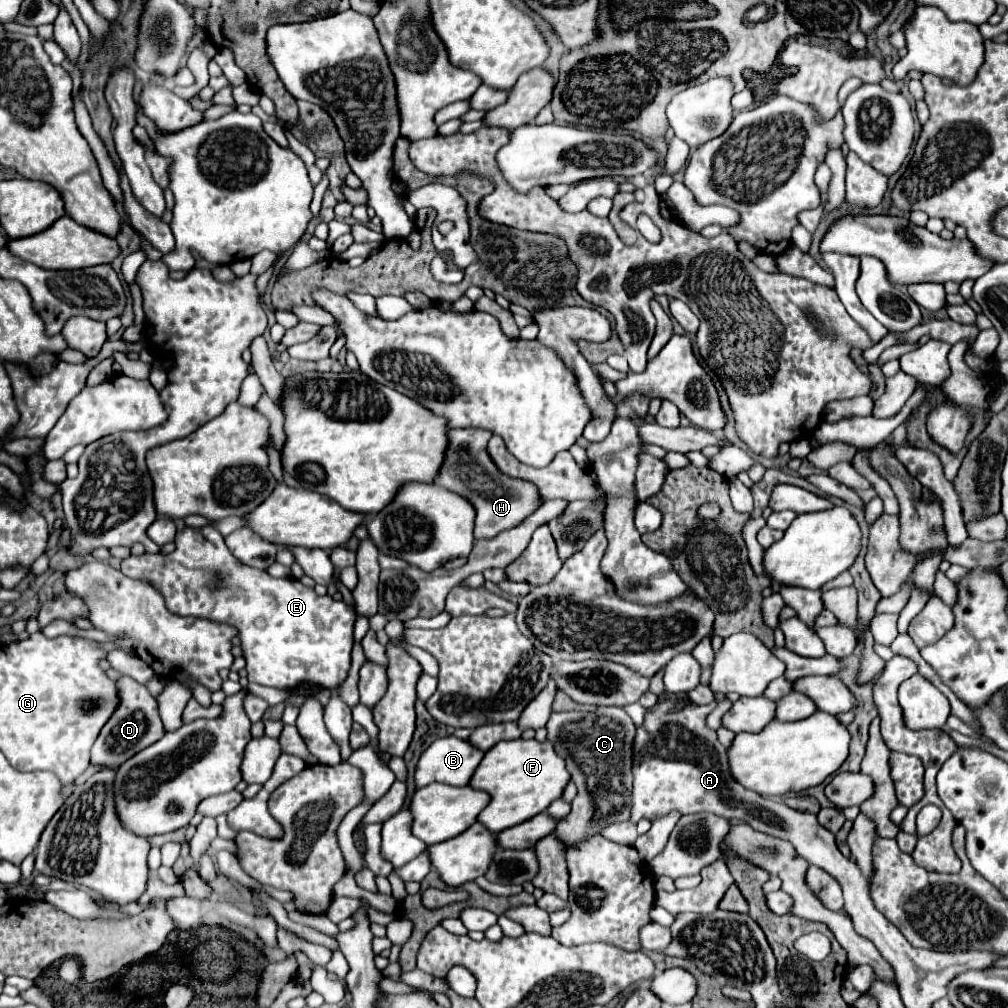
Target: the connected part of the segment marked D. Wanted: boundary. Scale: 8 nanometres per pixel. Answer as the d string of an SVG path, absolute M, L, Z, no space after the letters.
M156 674L147 683L147 688L139 682L135 682L131 676L123 676L121 680L117 680L121 704L115 710L115 714L109 718L109 722L103 726L99 738L95 740L95 744L91 748L91 764L117 770L125 760L129 760L143 748L151 746L165 734L163 722L159 718L159 706L157 706L157 700L153 698L162 692L165 685L166 680Z

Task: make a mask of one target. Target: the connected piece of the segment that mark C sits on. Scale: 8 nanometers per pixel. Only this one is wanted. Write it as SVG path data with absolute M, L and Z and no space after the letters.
M597 708L595 712L553 712L547 722L547 738L565 758L571 780L577 786L571 812L559 822L555 836L567 848L599 834L605 826L625 822L631 816L633 790L633 740L637 726L623 708Z

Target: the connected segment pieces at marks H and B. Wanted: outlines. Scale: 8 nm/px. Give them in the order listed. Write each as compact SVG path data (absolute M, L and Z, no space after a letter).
M483 428L449 430L451 446L447 450L447 458L445 458L443 470L439 474L439 480L435 480L435 484L465 496L475 506L475 510L477 510L475 538L477 540L495 538L499 532L523 522L523 518L527 514L535 512L541 506L541 498L533 484L503 476L503 472L499 468L495 468L493 460L489 460L485 450L487 450L487 442L491 436L493 436L493 432L483 430Z
M457 736L439 738L419 758L415 784L417 788L431 782L467 786L483 756L485 752L481 752L467 740L459 740Z

